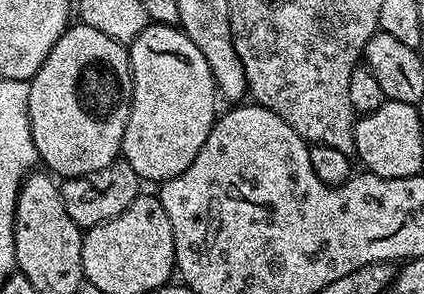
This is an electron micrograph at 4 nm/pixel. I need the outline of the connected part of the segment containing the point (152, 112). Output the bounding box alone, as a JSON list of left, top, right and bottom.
[121,22,219,185]

